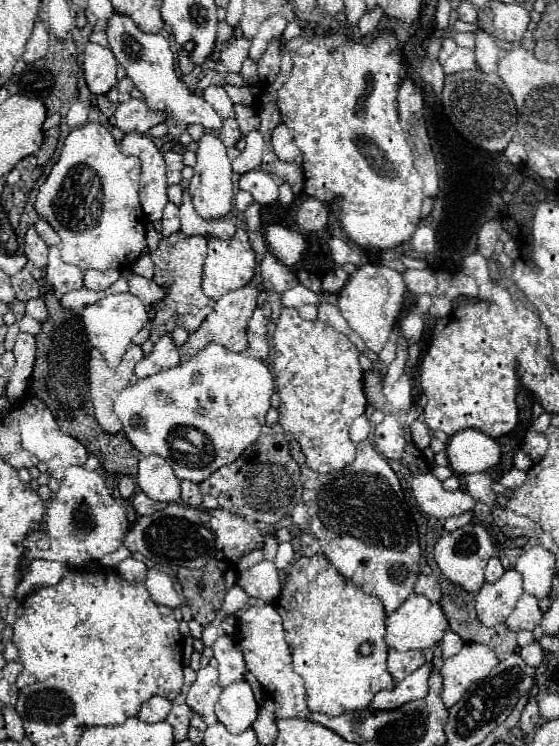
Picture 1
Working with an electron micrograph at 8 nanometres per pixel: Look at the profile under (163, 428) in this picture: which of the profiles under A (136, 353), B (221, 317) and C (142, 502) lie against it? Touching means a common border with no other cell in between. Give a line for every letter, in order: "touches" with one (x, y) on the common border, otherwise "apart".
A: touches (119, 420)
B: touches (229, 348)
C: apart

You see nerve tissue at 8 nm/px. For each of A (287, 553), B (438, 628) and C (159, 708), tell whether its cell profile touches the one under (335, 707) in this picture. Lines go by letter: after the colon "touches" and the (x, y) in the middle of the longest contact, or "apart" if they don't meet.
A: touches (290, 563)
B: touches (385, 631)
C: apart

